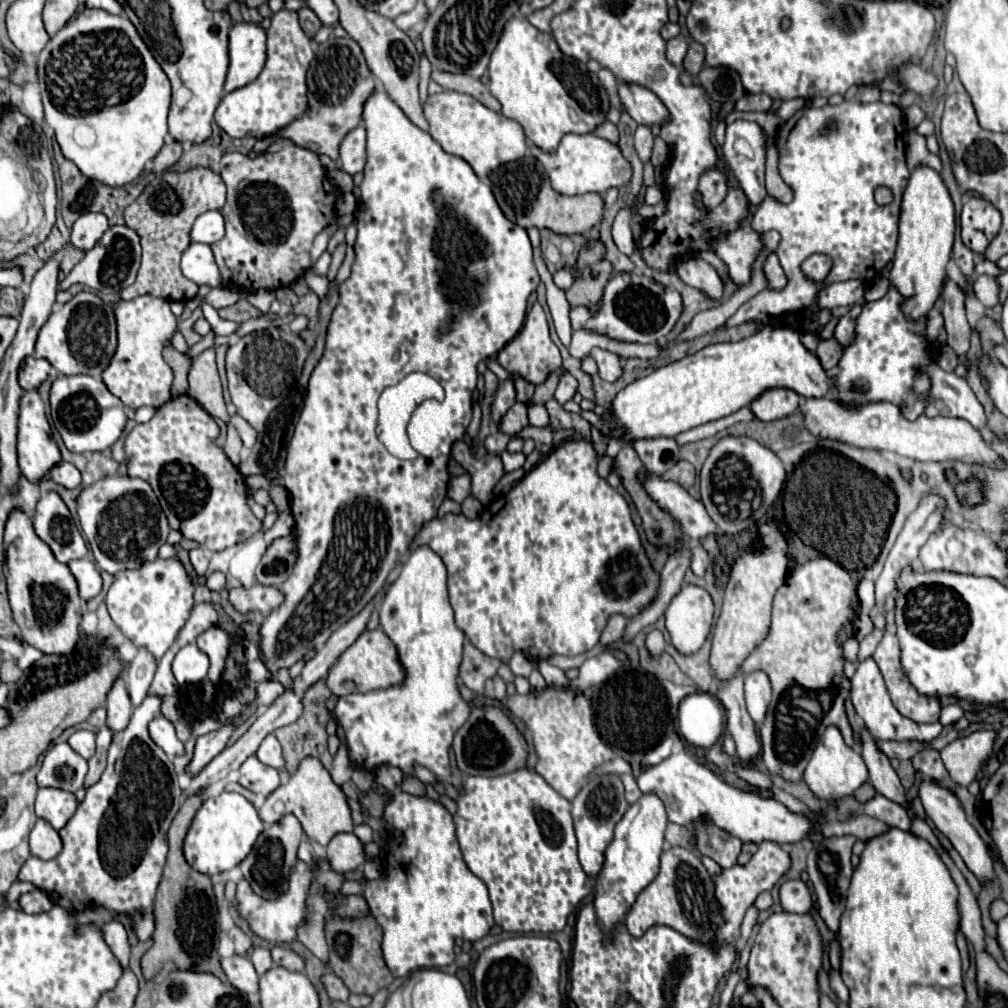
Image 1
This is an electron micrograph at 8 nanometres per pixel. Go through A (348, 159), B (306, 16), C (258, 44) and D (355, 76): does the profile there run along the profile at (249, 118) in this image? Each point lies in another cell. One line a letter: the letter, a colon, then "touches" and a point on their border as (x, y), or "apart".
A: apart
B: touches (301, 27)
C: touches (261, 69)
D: touches (306, 91)

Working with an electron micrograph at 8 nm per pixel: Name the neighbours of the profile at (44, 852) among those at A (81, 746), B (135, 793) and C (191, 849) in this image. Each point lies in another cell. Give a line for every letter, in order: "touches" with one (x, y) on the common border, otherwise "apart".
A: apart
B: touches (54, 856)
C: apart

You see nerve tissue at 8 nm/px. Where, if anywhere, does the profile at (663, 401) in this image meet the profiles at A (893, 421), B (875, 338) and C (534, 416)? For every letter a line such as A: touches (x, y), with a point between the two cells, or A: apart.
A: touches (816, 397)
B: touches (830, 387)
C: apart

